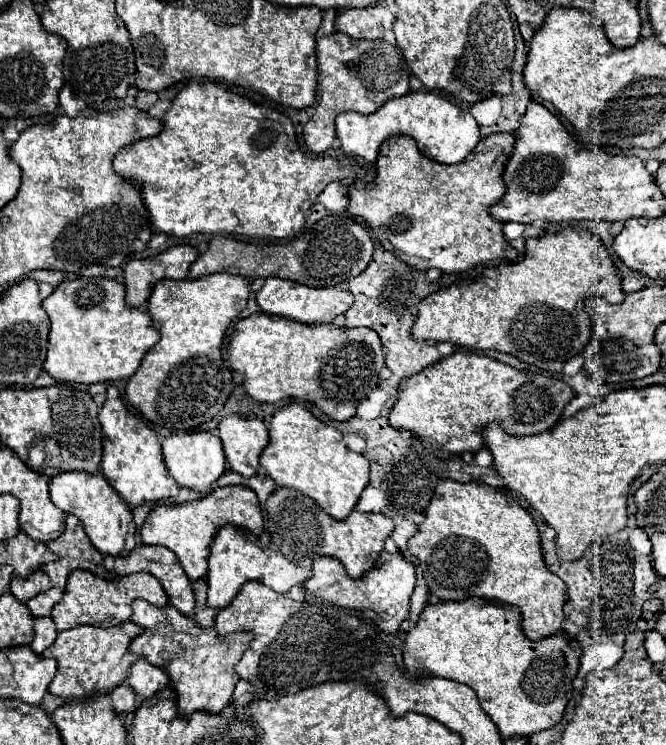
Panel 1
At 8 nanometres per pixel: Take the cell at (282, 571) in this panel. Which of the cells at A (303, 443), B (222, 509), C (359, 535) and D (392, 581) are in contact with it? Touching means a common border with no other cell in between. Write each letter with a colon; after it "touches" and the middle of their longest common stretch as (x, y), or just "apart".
A: apart
B: touches (213, 539)
C: touches (287, 558)
D: touches (308, 578)

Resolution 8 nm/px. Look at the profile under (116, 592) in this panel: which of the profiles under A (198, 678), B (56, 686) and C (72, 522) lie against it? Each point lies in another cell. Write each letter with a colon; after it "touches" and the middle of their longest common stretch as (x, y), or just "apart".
A: touches (147, 602)
B: touches (94, 625)
C: touches (76, 570)

